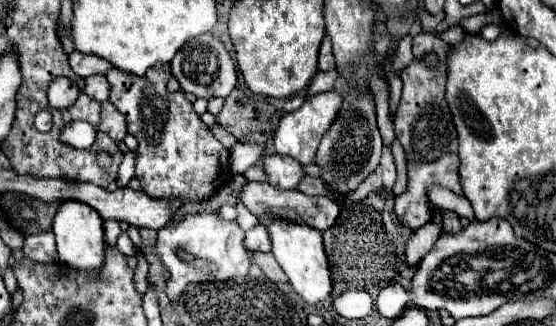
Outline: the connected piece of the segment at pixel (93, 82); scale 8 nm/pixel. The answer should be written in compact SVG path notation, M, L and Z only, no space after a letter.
M93 75L85 79L85 93L97 101L105 101L109 99L109 83L105 79L105 75Z

